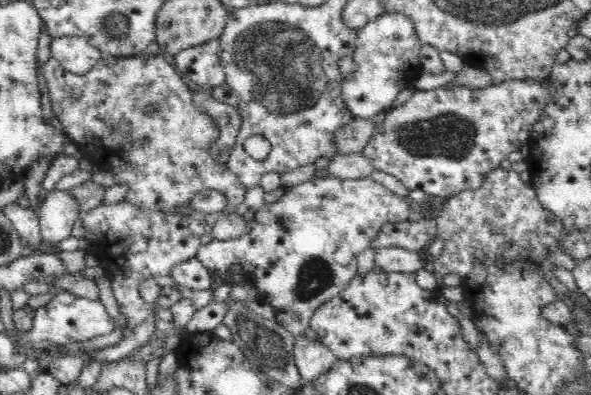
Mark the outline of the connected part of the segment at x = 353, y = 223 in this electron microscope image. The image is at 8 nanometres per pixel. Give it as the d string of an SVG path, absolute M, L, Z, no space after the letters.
M315 175L301 184L287 188L277 201L263 203L255 211L255 218L251 222L246 223L245 230L239 238L224 241L213 240L208 244L201 245L196 257L211 271L217 270L223 272L229 270L233 264L241 264L245 277L257 288L258 299L273 307L275 323L279 327L285 328L285 331L291 333L293 337L303 337L304 333L310 327L314 313L318 312L323 304L326 304L329 300L333 300L335 296L339 296L339 293L349 284L349 281L357 275L358 264L356 254L366 248L369 239L383 226L383 223L390 222L394 225L403 225L406 223L414 206L409 199L393 194L393 192L389 191L388 186L379 184L371 176L360 179L341 179L339 177L319 178Z

